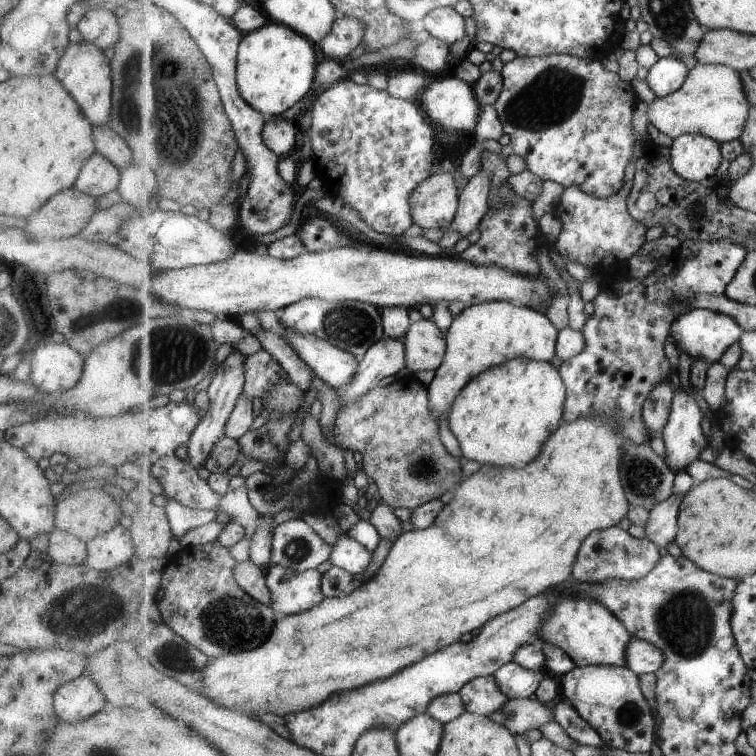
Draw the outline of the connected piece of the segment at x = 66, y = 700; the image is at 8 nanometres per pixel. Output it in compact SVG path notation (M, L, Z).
M86 674L61 684L52 697L56 717L72 724L96 714L106 704L103 694Z

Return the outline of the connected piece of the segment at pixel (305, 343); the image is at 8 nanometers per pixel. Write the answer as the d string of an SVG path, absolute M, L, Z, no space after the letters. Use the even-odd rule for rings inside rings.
M277 313L281 338L291 344L291 348L299 354L299 358L305 362L319 376L323 382L327 382L331 388L341 388L349 384L355 377L357 360L353 354L329 344L319 336L299 332L281 321L281 314Z

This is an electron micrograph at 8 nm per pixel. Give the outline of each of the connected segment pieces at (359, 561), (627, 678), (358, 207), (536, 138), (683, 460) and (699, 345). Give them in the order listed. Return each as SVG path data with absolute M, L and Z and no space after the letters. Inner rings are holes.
M340 533L333 546L331 563L347 570L350 574L361 574L369 568L373 560L373 552L365 548L360 541L354 540L348 533Z
M587 666L576 667L560 679L561 695L565 696L574 706L575 710L587 720L605 740L605 745L613 749L624 750L630 753L649 753L655 742L655 716L651 704L641 688L640 676L629 668L618 666Z
M349 75L337 82L329 90L319 93L318 99L313 103L311 109L312 125L308 130L308 136L311 139L312 156L316 168L316 177L320 179L325 188L331 189L329 194L335 198L341 198L342 202L351 206L361 218L361 220L369 226L373 231L384 235L389 235L391 238L401 237L403 233L412 224L413 208L411 208L411 196L417 190L417 186L425 180L429 180L433 176L433 160L436 157L436 144L434 140L433 124L424 115L418 102L395 98L391 96L387 90L377 90L372 86L362 86L353 82Z
M552 55L543 56L543 58L525 58L518 56L515 60L504 64L501 70L504 77L504 85L502 92L497 102L495 102L495 109L498 112L498 118L504 126L504 134L509 135L510 144L513 147L515 154L523 157L526 168L539 176L543 181L550 180L563 184L563 186L579 186L583 192L593 194L597 198L609 198L613 194L617 194L623 188L625 182L625 170L629 164L633 164L633 148L635 148L635 130L633 130L633 112L637 104L640 102L635 88L631 82L623 80L617 72L607 72L600 60L593 60L589 57L579 57L572 55Z
M681 388L676 389L671 408L669 424L662 432L666 461L676 473L685 472L708 447L701 426L706 413L701 410L699 402Z
M709 309L689 310L680 314L672 324L671 339L674 344L685 353L687 353L693 361L697 356L703 356L709 364L719 362L721 356L733 344L740 340L744 335L744 328L733 318L721 312L714 312Z

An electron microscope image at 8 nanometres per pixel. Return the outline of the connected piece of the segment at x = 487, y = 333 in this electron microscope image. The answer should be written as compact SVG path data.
M505 300L483 302L467 306L453 320L447 330L447 353L444 364L436 370L434 379L427 387L433 416L448 420L449 412L457 396L464 392L467 384L489 368L527 357L539 361L549 361L557 354L560 329L547 314L534 308L527 308Z

